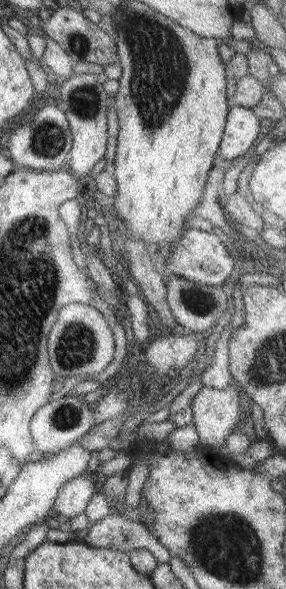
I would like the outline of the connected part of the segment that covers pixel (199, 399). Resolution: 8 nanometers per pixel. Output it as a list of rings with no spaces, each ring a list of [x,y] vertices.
[[[233,385],[221,390],[202,386],[191,399],[192,425],[200,445],[218,450],[234,431],[241,418],[239,394]]]

